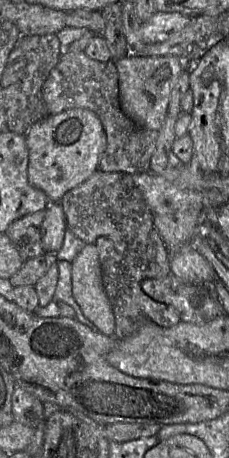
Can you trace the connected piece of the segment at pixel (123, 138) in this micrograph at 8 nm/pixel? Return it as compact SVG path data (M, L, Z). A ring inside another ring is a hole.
M64 50L42 85L42 95L49 115L83 108L99 117L106 133L107 146L99 160L98 170L131 175L149 171L159 131L137 126L121 110L118 71L113 60L100 62L88 57L84 51Z

